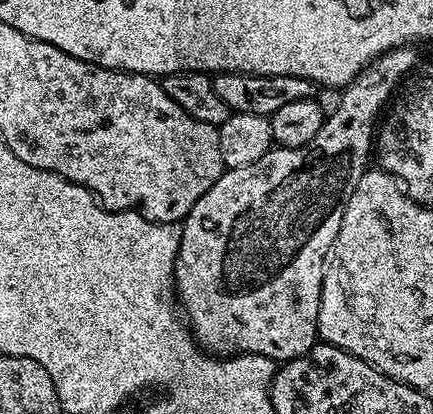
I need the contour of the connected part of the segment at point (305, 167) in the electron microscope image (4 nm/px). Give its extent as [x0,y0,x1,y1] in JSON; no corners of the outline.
[174,47,417,363]

